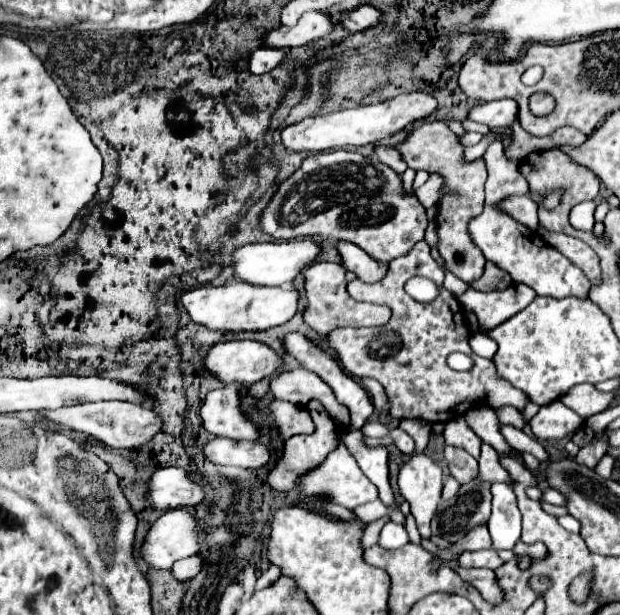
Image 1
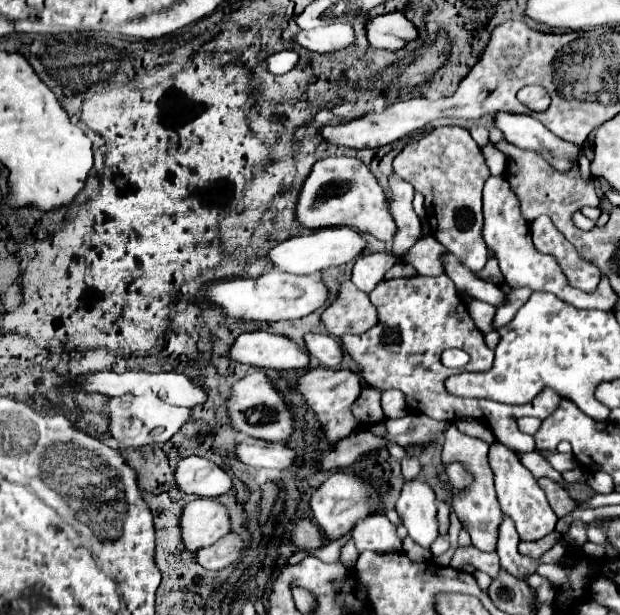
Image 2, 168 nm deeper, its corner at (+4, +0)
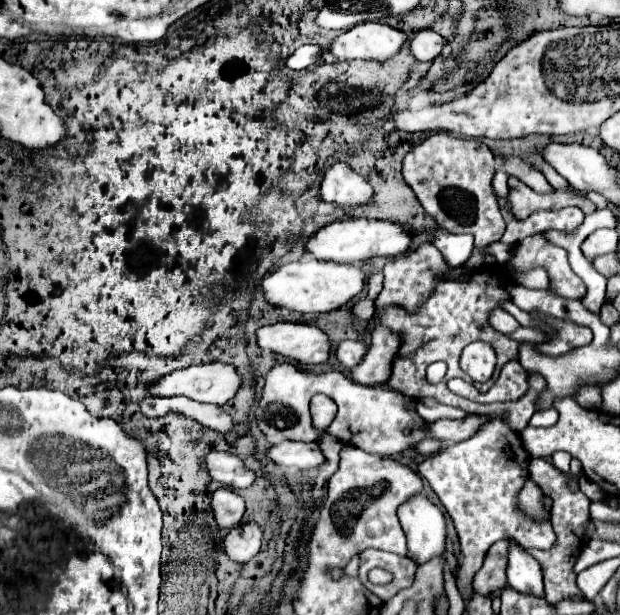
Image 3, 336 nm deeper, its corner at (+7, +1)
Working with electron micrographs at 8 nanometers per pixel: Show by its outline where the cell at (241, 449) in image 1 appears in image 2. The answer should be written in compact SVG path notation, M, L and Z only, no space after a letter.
M239 437L235 457L251 467L287 469L293 465L295 453L283 443L267 443L255 437Z

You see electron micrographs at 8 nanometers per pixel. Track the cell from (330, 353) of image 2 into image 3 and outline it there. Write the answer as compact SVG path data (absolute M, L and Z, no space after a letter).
M344 340L336 348L336 356L338 356L338 360L340 360L342 366L354 368L354 366L358 366L358 362L362 362L362 358L366 356L366 350L368 350L368 346L364 342Z

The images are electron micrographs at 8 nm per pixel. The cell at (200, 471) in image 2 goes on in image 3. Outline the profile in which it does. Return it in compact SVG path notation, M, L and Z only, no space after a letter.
M210 452L206 456L206 468L212 480L222 482L234 490L248 488L256 480L256 472L248 470L240 456L230 452Z

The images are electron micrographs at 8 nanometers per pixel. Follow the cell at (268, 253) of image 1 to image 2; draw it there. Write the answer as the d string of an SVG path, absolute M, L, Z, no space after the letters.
M325 227L325 229L313 231L311 235L297 235L277 243L275 247L269 249L267 259L273 263L277 271L285 271L293 275L311 275L311 273L319 273L321 269L337 267L355 259L363 247L365 247L365 241L357 231L349 227Z

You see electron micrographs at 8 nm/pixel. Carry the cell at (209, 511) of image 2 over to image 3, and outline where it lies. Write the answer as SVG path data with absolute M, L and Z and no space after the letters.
M220 488L212 496L212 512L218 528L234 528L246 512L246 502L232 488Z

